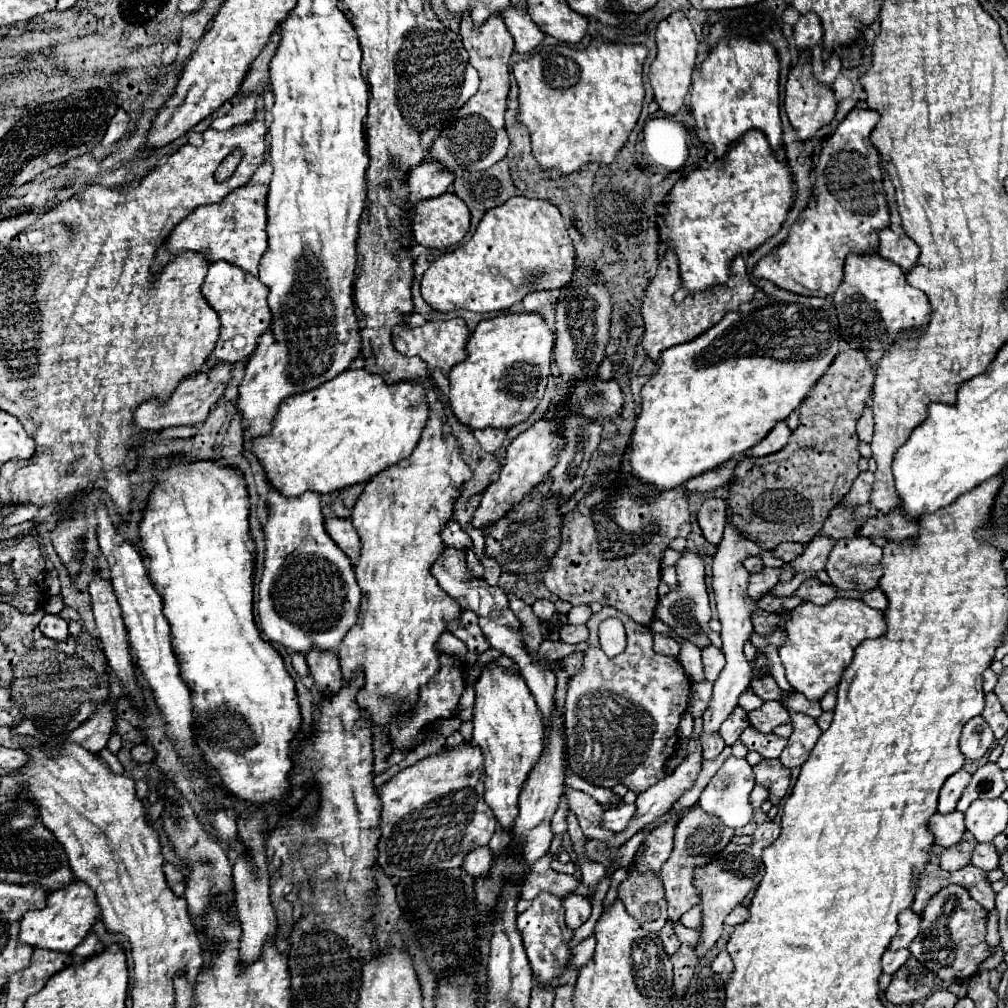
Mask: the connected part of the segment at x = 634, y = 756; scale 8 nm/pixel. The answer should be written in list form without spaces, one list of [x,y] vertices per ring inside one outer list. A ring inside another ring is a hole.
[[[602,608],[598,614],[592,614],[586,626],[590,630],[590,638],[588,638],[590,650],[584,656],[582,672],[568,680],[568,694],[566,694],[564,726],[566,726],[566,740],[568,740],[568,766],[574,774],[578,774],[590,784],[604,786],[604,788],[626,784],[634,792],[644,792],[648,786],[664,778],[662,768],[668,756],[674,752],[678,740],[676,736],[678,722],[688,706],[690,680],[686,678],[676,658],[660,656],[654,652],[652,630],[634,622],[622,612],[614,608]],[[606,618],[620,618],[628,636],[626,650],[614,658],[608,658],[604,654],[598,640],[598,626]]]

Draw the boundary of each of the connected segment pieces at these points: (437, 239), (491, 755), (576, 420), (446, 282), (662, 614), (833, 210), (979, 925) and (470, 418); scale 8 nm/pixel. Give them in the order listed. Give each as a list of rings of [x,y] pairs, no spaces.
[[[456,194],[420,202],[414,218],[414,240],[426,248],[450,248],[470,230],[468,206]]]
[[[490,664],[482,670],[474,690],[476,704],[472,718],[472,744],[476,744],[484,756],[484,798],[494,812],[496,822],[504,832],[508,832],[518,814],[518,794],[544,750],[544,726],[540,722],[532,692],[522,676]]]
[[[568,416],[560,432],[566,438],[566,446],[560,450],[558,464],[550,470],[548,476],[554,480],[552,492],[564,498],[572,498],[574,492],[582,486],[588,460],[600,444],[602,426],[600,422],[588,422],[580,416]]]
[[[512,196],[506,204],[486,210],[472,238],[452,252],[442,254],[422,276],[422,298],[440,312],[466,308],[470,312],[498,312],[514,306],[526,294],[536,290],[562,290],[572,280],[576,268],[576,248],[568,236],[564,220],[554,204],[548,200],[530,200]]]
[[[684,552],[682,558],[676,562],[676,572],[678,572],[678,586],[658,600],[656,618],[662,620],[670,628],[672,634],[686,638],[694,646],[704,650],[704,648],[712,646],[710,640],[708,640],[708,634],[710,634],[708,624],[710,624],[712,610],[710,610],[708,590],[706,590],[706,582],[704,582],[702,558],[698,554],[694,554],[694,552]]]
[[[854,108],[838,124],[834,134],[824,142],[824,146],[820,150],[820,160],[814,168],[816,184],[812,188],[810,202],[802,210],[800,218],[792,224],[786,240],[756,264],[754,274],[758,278],[770,280],[778,288],[800,294],[800,296],[828,298],[842,284],[844,260],[848,254],[876,254],[878,232],[888,228],[888,224],[890,224],[886,192],[882,186],[882,166],[880,166],[882,162],[880,162],[878,150],[870,142],[870,132],[874,130],[876,124],[878,124],[878,112],[876,110]]]
[[[956,884],[946,886],[926,904],[920,932],[908,950],[920,964],[928,966],[928,970],[942,980],[968,980],[978,972],[978,966],[988,956],[986,918],[988,912],[974,898],[970,898],[968,890]]]
[[[500,314],[488,320],[482,320],[472,332],[466,344],[466,360],[458,362],[448,378],[450,378],[450,408],[454,416],[472,430],[484,428],[500,428],[508,430],[530,416],[530,412],[540,402],[548,376],[550,376],[550,356],[554,348],[554,334],[540,314]]]

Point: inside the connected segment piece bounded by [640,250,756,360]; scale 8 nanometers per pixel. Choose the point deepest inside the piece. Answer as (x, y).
(666, 322)

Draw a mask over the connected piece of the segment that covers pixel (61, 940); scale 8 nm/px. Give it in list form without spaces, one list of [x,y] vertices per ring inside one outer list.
[[[74,880],[72,886],[64,886],[60,890],[50,892],[46,898],[46,906],[42,910],[28,910],[18,920],[20,924],[18,942],[36,948],[48,948],[54,952],[72,954],[72,950],[84,940],[88,930],[94,926],[98,916],[100,916],[100,908],[94,900],[92,890],[84,882]]]

